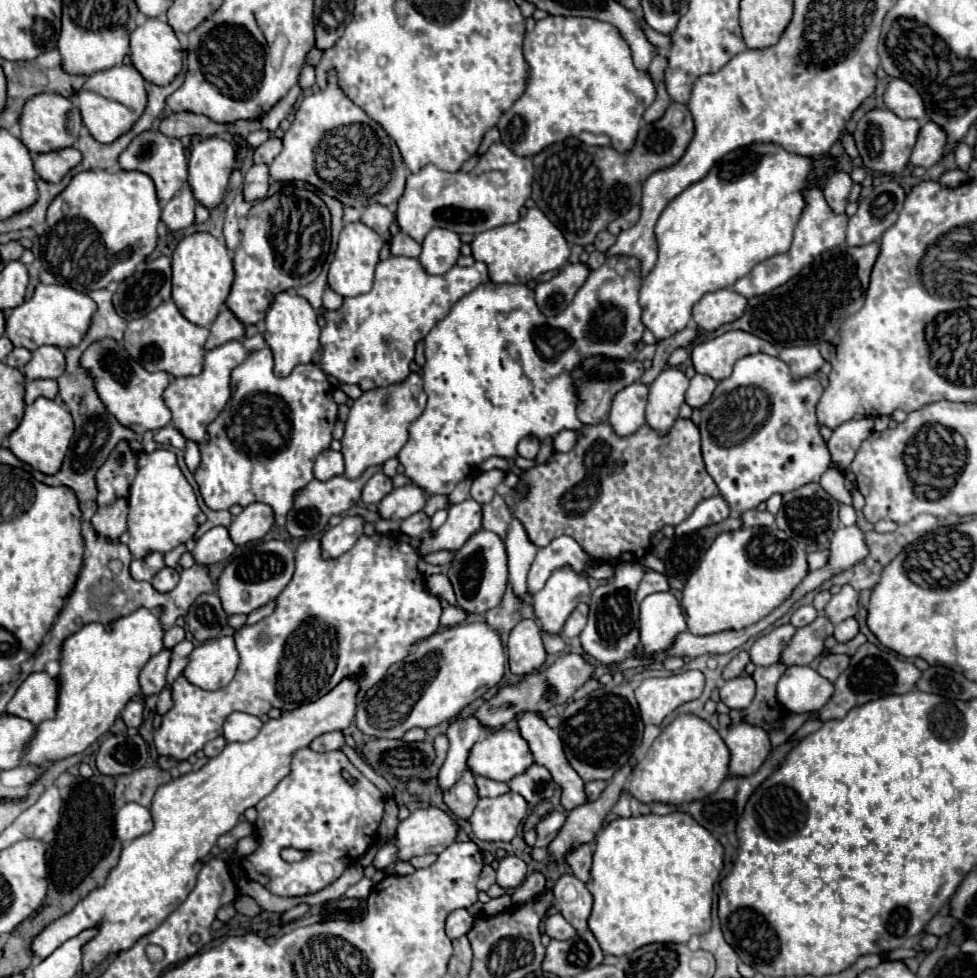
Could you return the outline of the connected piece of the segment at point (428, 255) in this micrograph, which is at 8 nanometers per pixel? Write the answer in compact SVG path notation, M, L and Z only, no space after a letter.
M432 228L422 242L420 264L428 274L444 274L452 268L460 256L460 236L444 228Z

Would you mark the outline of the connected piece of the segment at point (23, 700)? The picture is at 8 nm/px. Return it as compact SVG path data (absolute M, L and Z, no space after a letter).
M34 672L20 684L14 698L8 702L6 712L26 718L38 726L56 716L58 692L60 680L56 676L50 676L48 672Z

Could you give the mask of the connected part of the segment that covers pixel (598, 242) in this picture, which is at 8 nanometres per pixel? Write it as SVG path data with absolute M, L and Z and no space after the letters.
M604 230L604 232L600 232L598 236L596 236L596 240L594 240L594 246L596 246L596 250L602 250L602 252L606 252L612 244L616 242L616 236L612 234L612 232L608 232L608 230Z

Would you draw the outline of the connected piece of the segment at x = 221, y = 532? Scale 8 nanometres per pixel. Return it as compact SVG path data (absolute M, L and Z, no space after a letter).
M216 526L212 530L208 530L194 546L192 556L196 560L196 564L218 564L224 562L232 552L236 550L236 546L232 544L228 530L224 526Z

